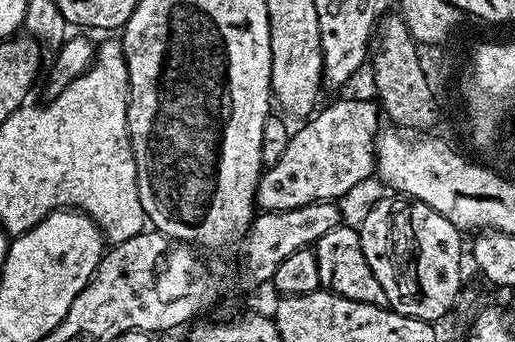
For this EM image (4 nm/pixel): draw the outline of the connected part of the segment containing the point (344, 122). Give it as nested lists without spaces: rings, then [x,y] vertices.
[[[338,100],[327,108],[319,107],[303,123],[307,124],[291,135],[280,162],[258,177],[257,207],[267,212],[283,212],[321,200],[334,202],[339,199],[337,196],[348,195],[357,184],[373,177],[380,108],[370,100]]]

